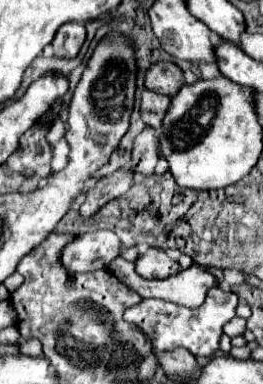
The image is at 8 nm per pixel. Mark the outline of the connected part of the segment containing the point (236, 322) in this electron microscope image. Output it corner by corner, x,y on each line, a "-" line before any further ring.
233,317
229,323
223,325
223,333
229,337
243,335
243,331
245,331
245,319
241,319
241,317

